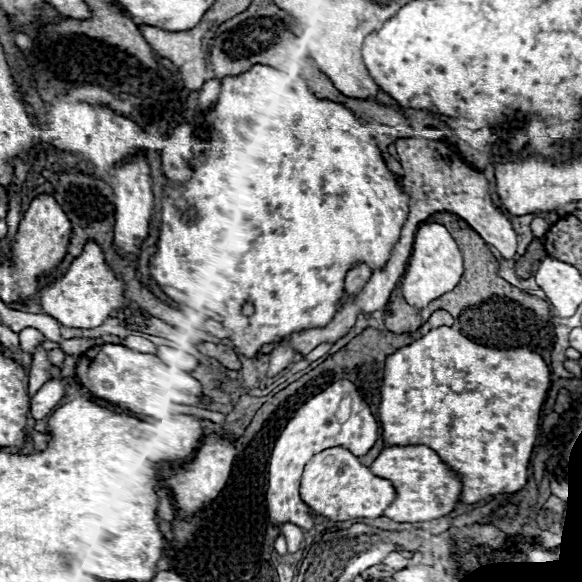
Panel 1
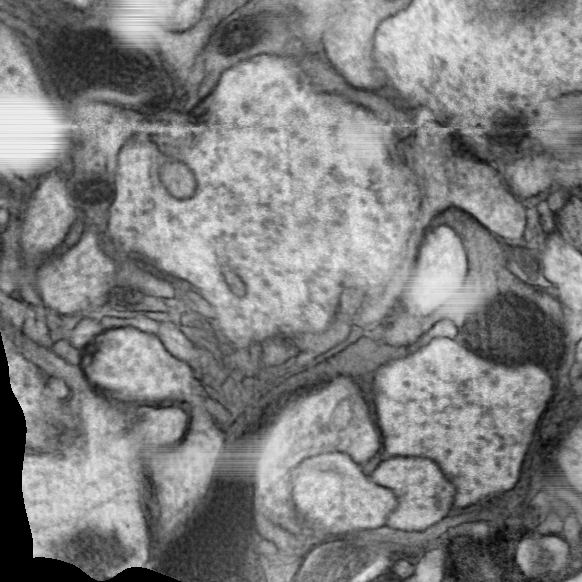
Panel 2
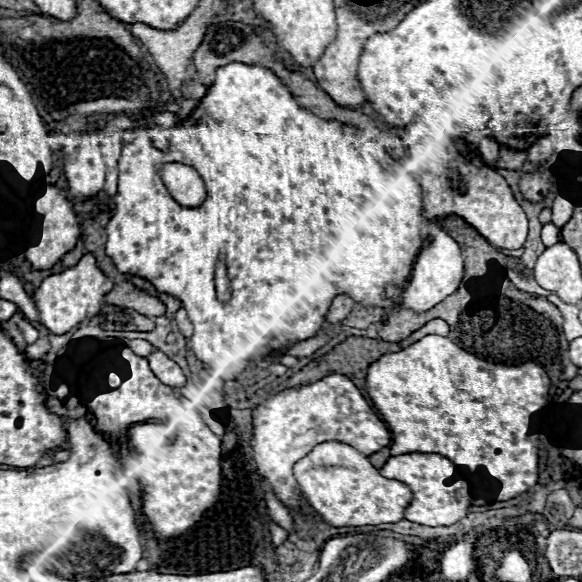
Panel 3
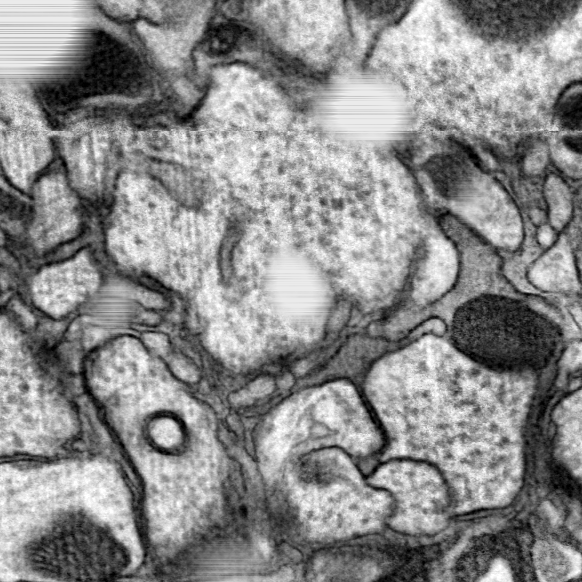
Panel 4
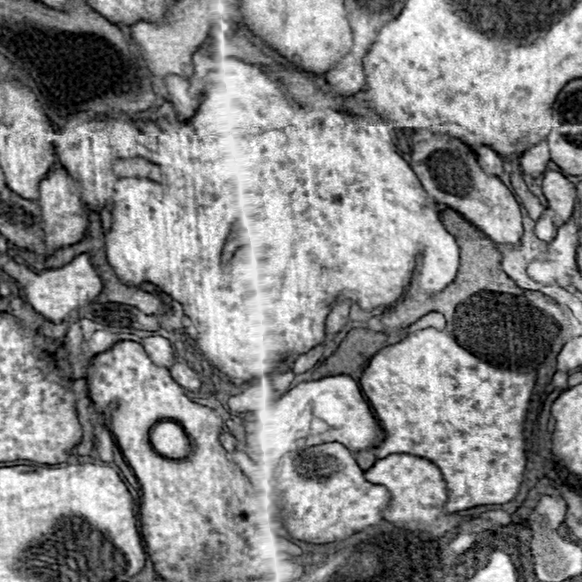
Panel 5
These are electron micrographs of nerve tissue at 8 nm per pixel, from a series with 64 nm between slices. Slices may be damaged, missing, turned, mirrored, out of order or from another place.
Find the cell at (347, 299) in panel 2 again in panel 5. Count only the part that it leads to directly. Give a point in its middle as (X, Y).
(339, 316)

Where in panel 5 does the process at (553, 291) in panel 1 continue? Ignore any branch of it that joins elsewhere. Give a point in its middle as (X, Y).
(558, 266)

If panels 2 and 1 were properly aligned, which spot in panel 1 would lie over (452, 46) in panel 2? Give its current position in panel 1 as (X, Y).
(450, 51)

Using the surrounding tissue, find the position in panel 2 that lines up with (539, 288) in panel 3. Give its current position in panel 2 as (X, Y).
(544, 280)

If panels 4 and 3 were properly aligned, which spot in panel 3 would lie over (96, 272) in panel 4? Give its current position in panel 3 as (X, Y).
(96, 282)

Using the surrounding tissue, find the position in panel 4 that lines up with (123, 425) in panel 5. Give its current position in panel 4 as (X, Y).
(122, 420)

